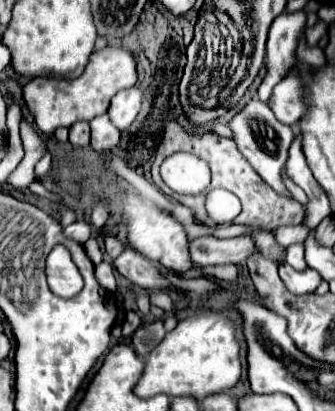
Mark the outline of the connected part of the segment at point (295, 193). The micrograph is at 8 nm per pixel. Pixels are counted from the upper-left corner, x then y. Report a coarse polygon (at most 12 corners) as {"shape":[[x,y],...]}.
{"shape":[[281,175],[286,188],[293,198],[307,203],[305,192],[286,175]]}

